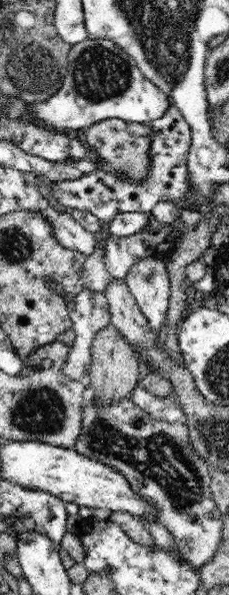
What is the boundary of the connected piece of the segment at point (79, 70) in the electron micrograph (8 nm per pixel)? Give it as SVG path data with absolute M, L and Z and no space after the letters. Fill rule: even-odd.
M89 38L72 45L68 63L61 89L52 98L32 105L34 117L58 131L76 129L81 133L84 127L114 118L150 124L172 104L166 93L144 77L136 61L112 41Z

